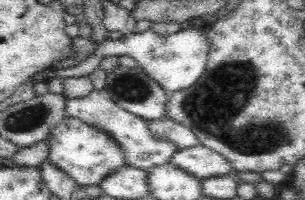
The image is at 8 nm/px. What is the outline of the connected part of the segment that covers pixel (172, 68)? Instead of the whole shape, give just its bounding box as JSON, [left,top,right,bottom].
[30,24,211,98]

